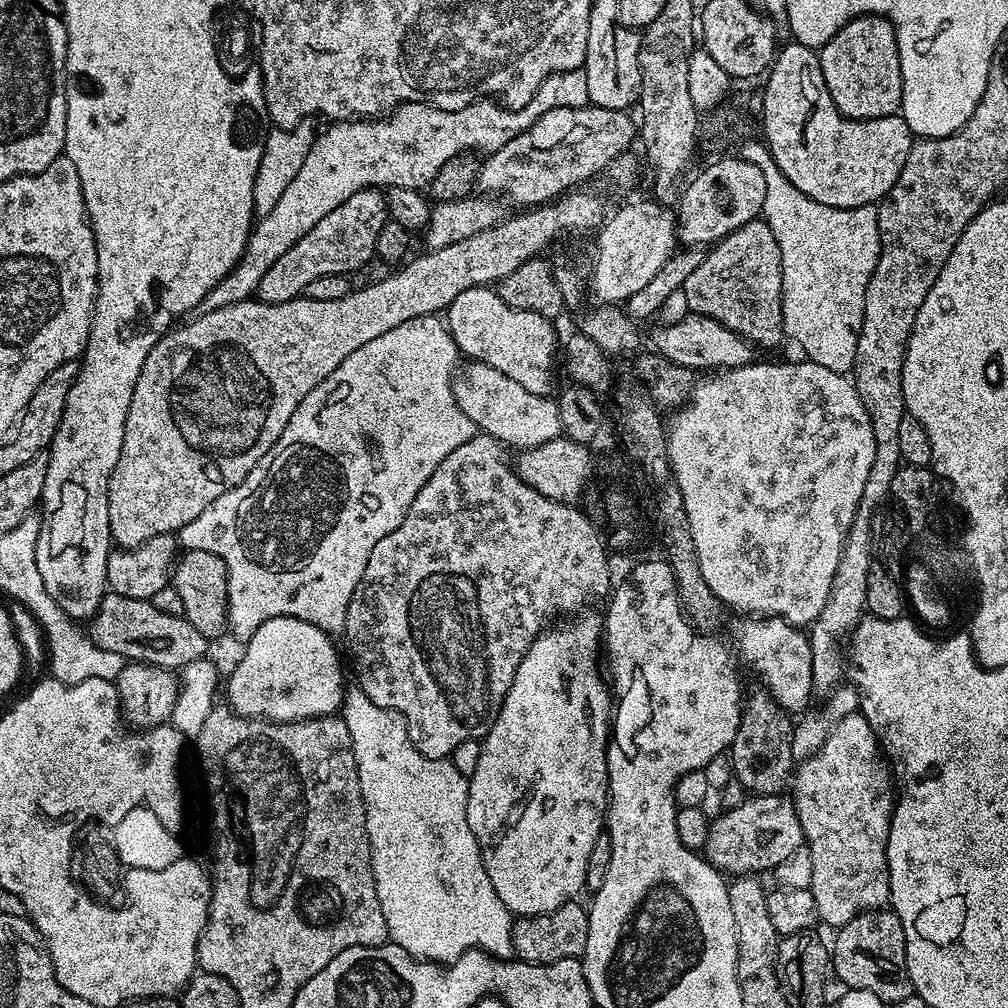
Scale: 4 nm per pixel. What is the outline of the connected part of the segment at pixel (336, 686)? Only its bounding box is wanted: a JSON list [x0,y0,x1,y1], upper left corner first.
[227,616,344,724]

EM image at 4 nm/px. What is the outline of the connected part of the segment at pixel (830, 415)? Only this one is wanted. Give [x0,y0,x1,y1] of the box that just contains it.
[666,362,876,626]

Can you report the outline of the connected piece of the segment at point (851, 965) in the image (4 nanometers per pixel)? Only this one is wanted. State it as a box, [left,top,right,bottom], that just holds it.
[831,907,914,1005]

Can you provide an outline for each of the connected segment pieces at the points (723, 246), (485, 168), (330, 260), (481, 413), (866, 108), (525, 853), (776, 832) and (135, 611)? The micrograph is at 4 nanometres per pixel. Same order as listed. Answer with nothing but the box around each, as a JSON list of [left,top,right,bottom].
[[683,218,785,348],[477,104,638,206],[256,188,389,304],[452,363,561,449],[818,15,902,120],[466,616,614,917],[706,795,804,878],[86,591,210,670]]

